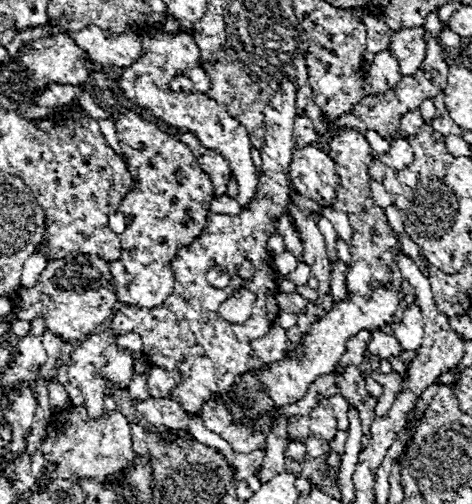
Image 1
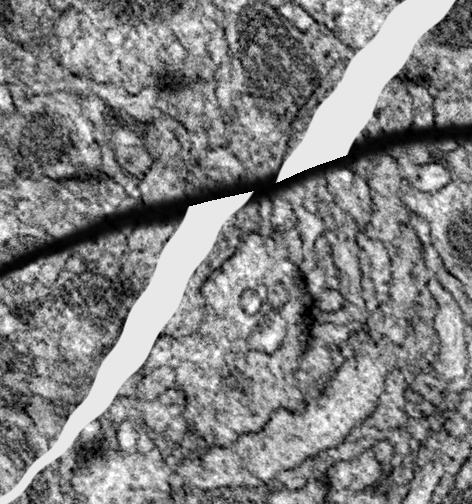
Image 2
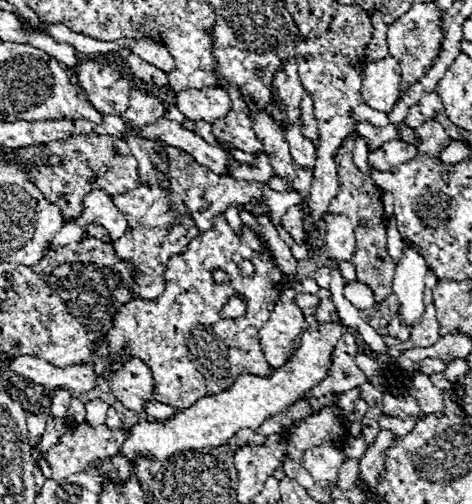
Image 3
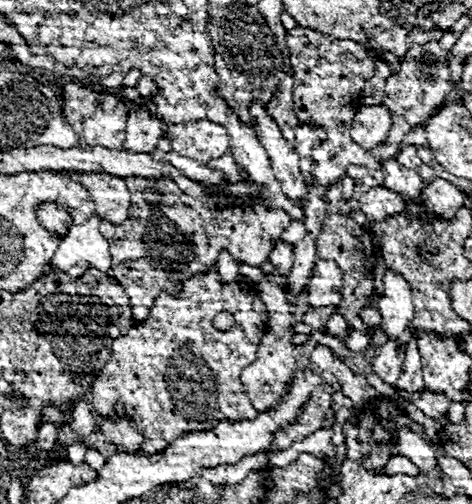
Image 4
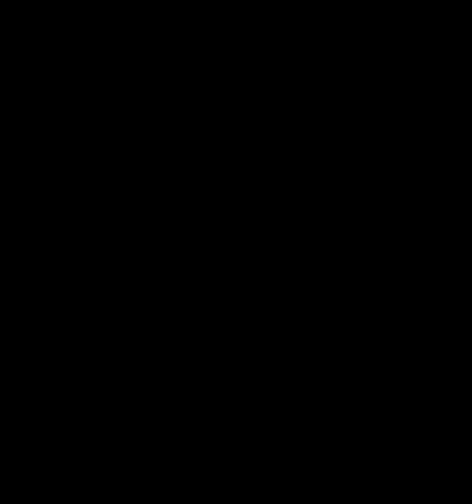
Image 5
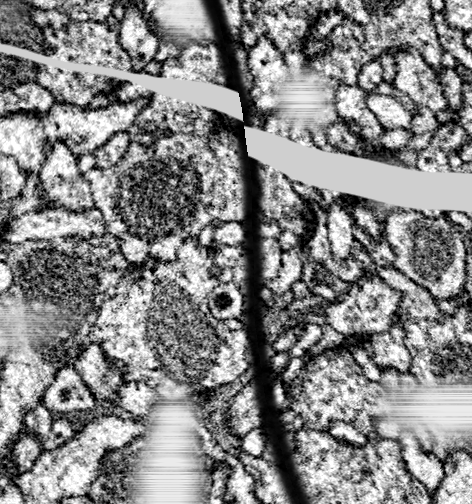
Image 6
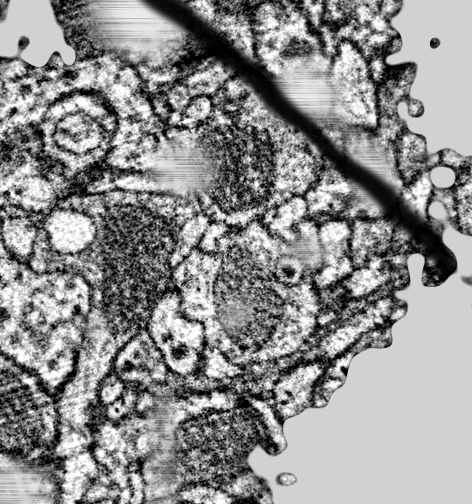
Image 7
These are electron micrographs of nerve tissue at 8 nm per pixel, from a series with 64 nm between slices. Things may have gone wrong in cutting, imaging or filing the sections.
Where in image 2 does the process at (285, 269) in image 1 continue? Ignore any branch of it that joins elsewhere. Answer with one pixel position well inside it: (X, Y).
(316, 284)

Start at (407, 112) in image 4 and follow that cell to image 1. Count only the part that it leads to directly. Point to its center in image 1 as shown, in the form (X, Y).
(408, 45)

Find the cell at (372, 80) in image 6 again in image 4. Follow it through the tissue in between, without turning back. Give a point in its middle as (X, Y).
(408, 157)

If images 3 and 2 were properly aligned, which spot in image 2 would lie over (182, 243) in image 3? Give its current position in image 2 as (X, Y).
(214, 265)

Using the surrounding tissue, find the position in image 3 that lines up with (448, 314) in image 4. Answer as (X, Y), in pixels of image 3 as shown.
(461, 267)

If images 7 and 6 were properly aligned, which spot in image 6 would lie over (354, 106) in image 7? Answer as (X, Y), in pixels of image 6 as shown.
(273, 90)

